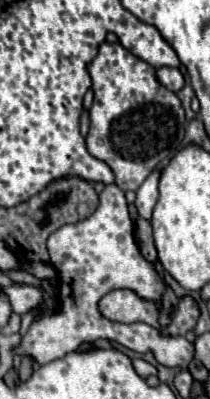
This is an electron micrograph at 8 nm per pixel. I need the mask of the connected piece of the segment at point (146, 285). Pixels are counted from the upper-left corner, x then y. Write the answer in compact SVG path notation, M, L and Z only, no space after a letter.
M106 184L104 190L98 194L100 202L92 216L80 220L76 224L66 224L58 228L48 238L48 254L52 266L62 266L60 276L70 278L72 282L72 304L66 310L56 312L52 316L44 316L32 322L30 330L22 338L22 344L16 348L16 354L32 356L38 364L48 364L66 356L68 352L78 350L80 344L96 342L98 338L118 342L134 352L154 352L156 360L164 366L188 368L190 360L194 358L194 346L182 338L164 338L156 328L146 322L112 322L104 318L98 310L98 302L112 290L132 290L144 300L162 302L164 282L152 262L148 262L134 238L134 222L128 214L128 204L124 198L124 190L116 184Z

